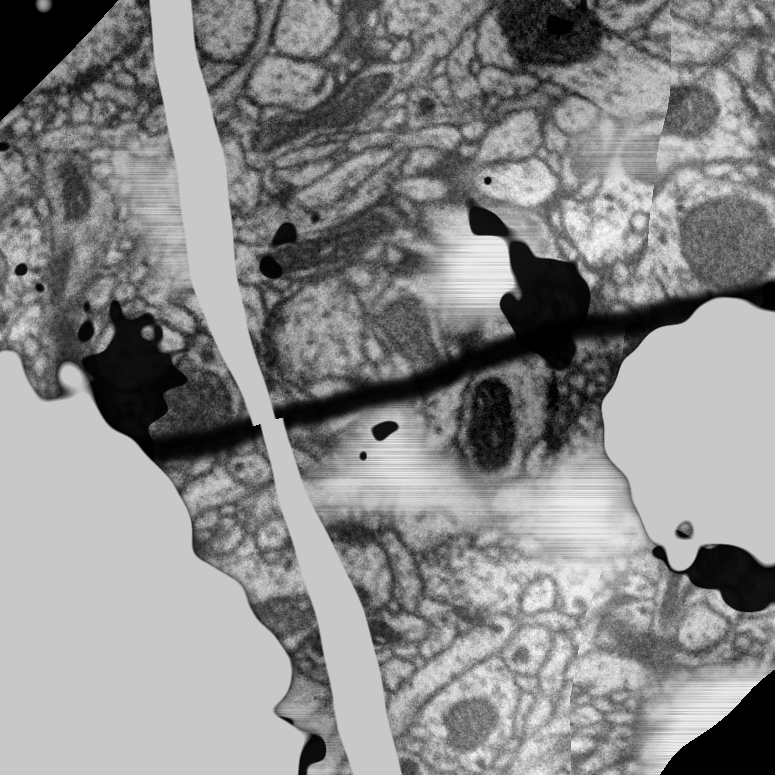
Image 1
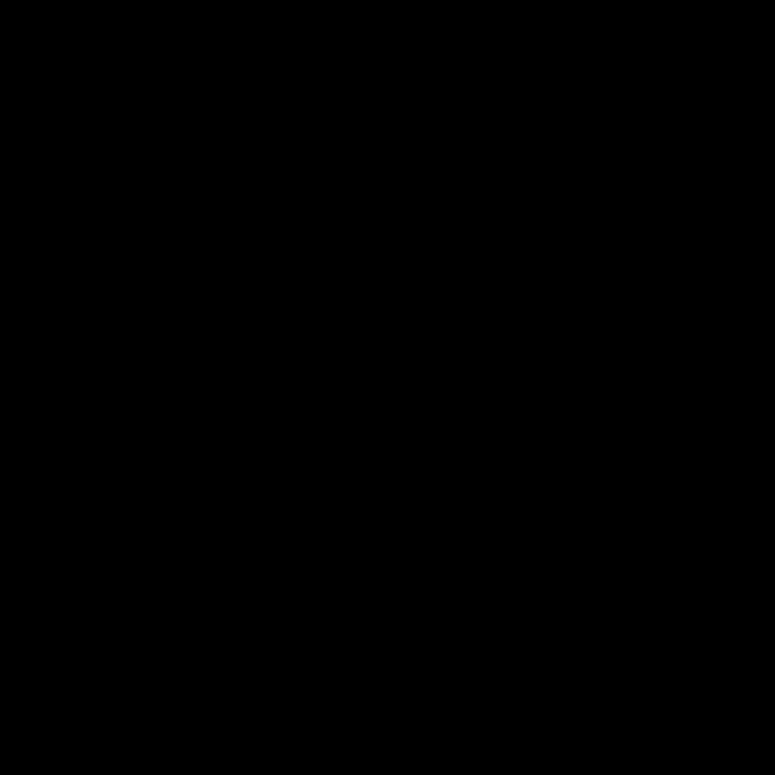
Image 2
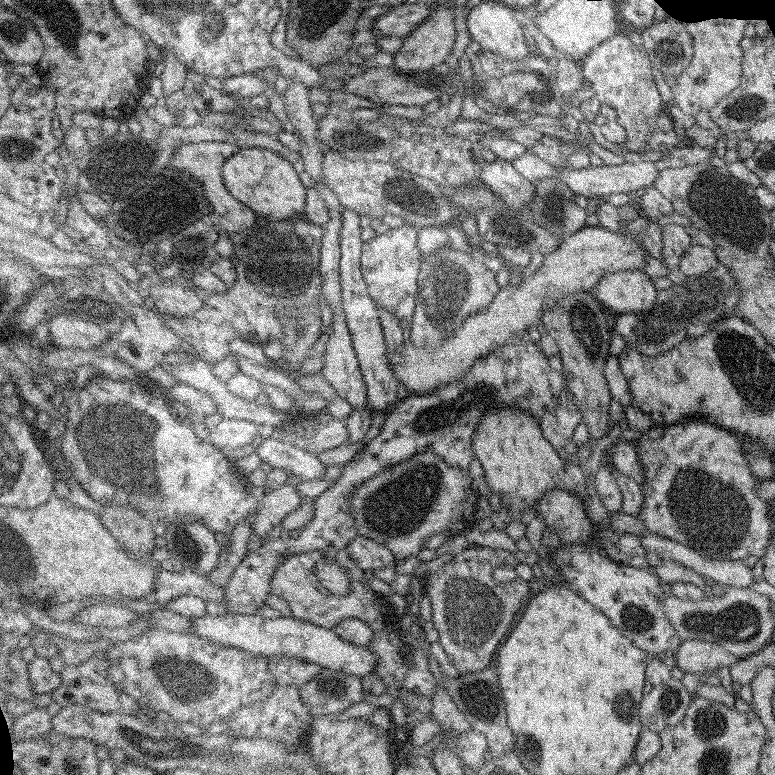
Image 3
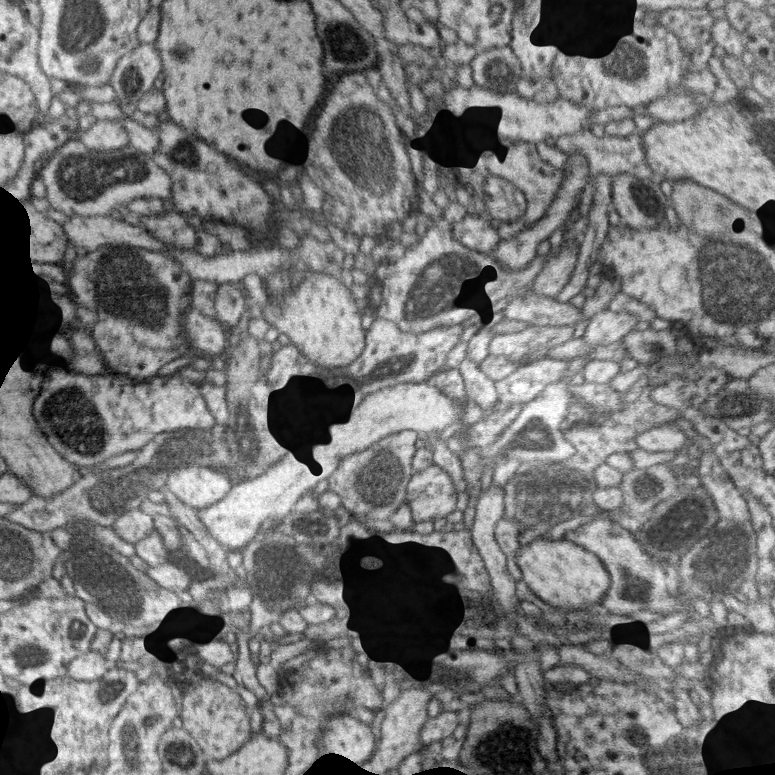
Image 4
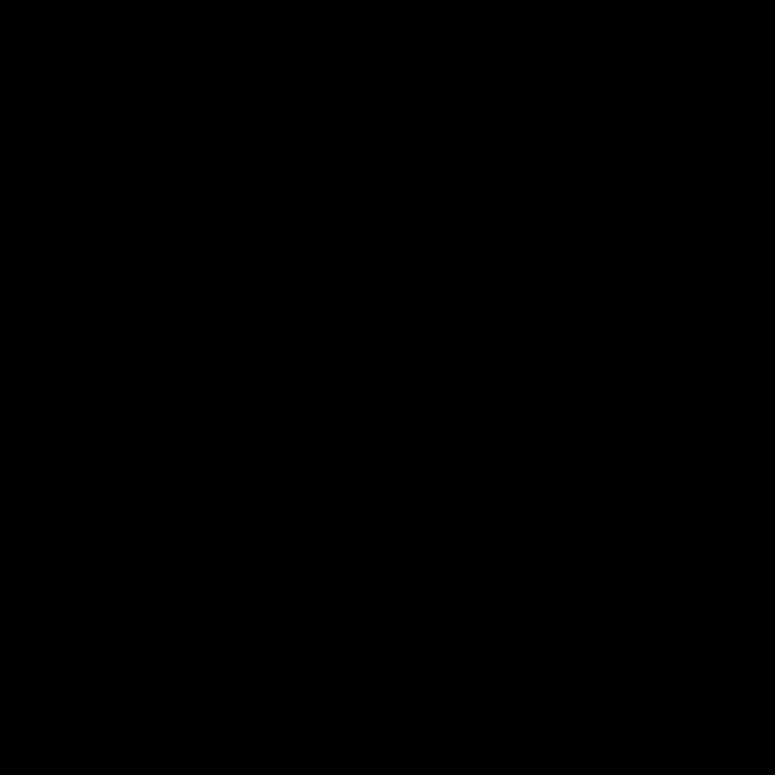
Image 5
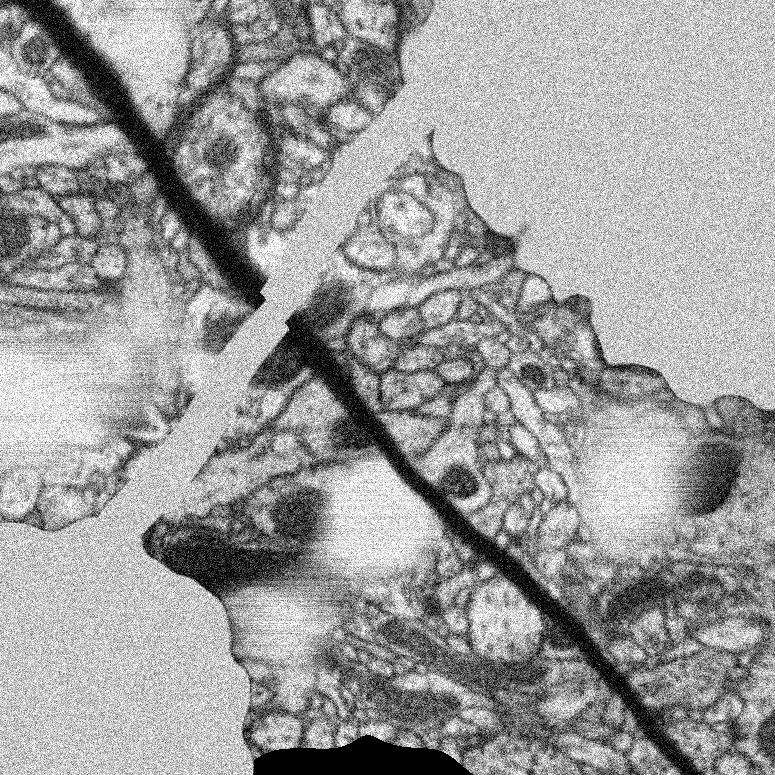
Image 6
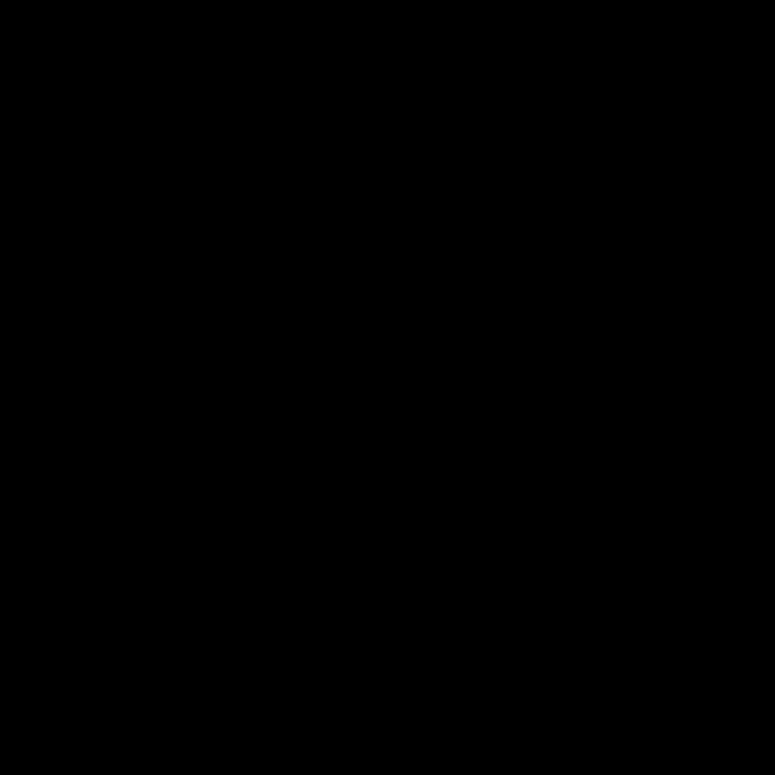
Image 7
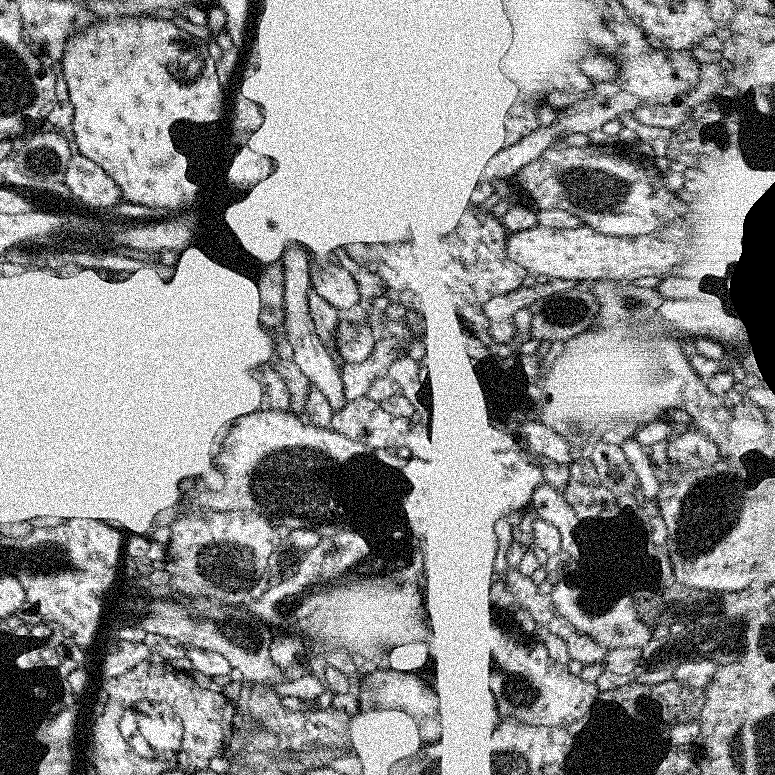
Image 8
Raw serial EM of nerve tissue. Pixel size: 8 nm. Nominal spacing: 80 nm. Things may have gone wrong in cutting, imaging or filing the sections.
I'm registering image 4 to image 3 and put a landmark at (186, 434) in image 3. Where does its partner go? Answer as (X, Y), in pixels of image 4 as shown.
(670, 309)

